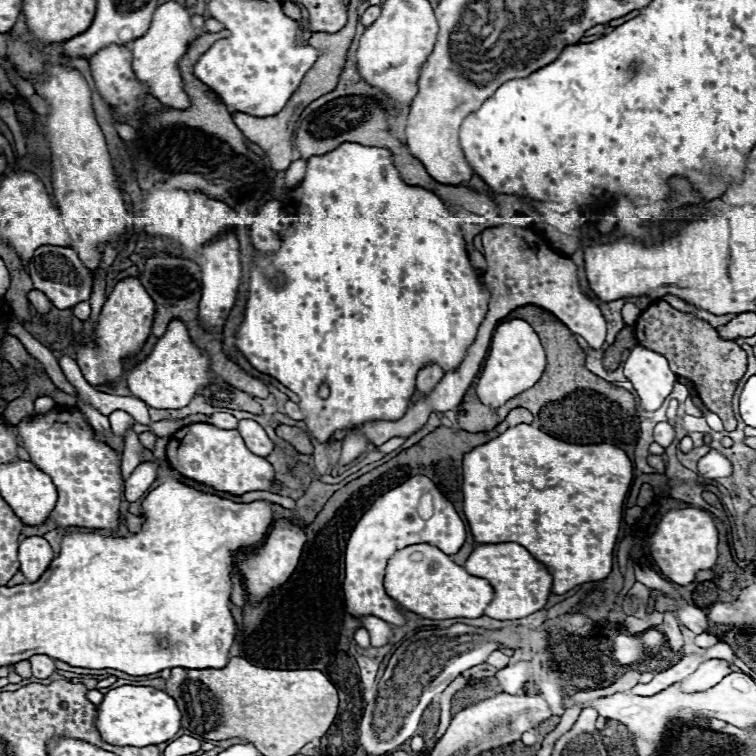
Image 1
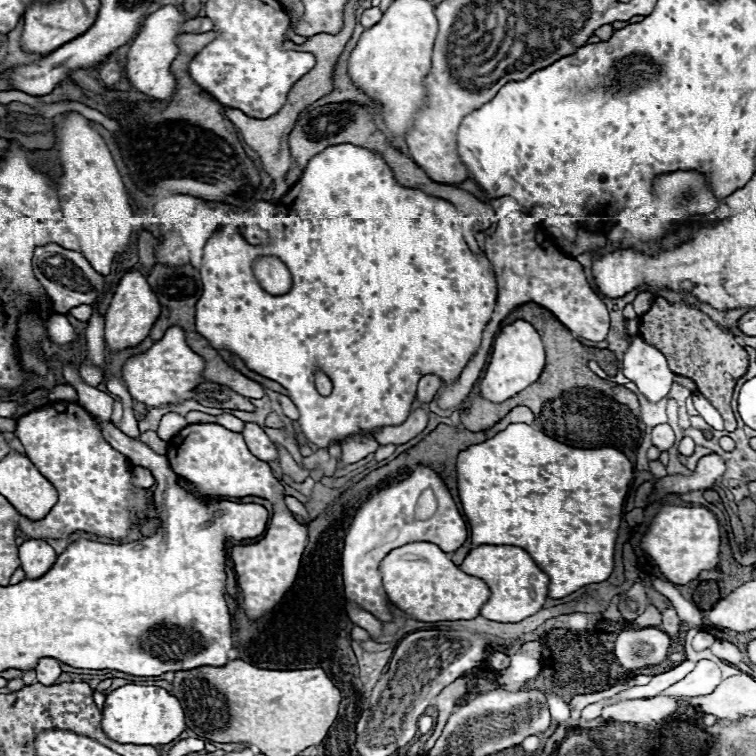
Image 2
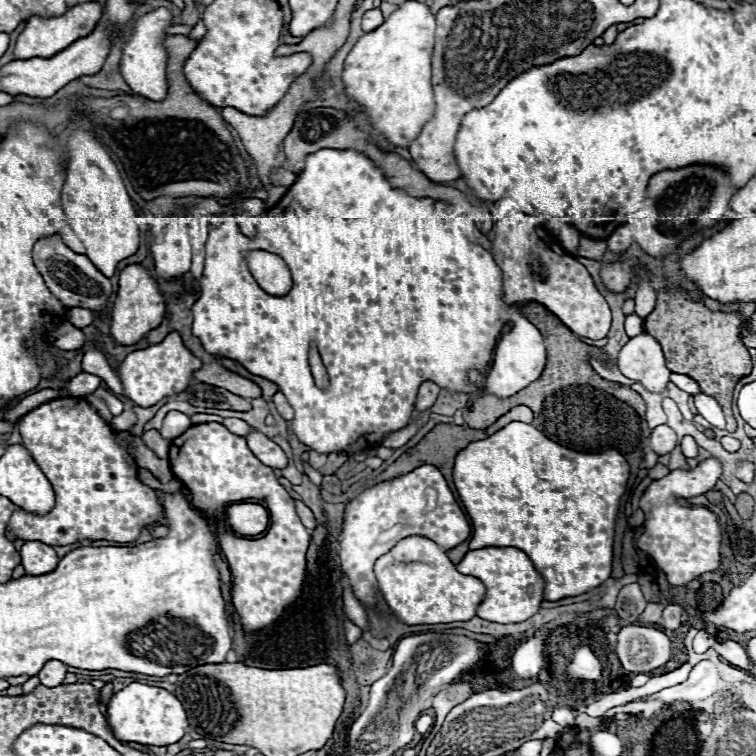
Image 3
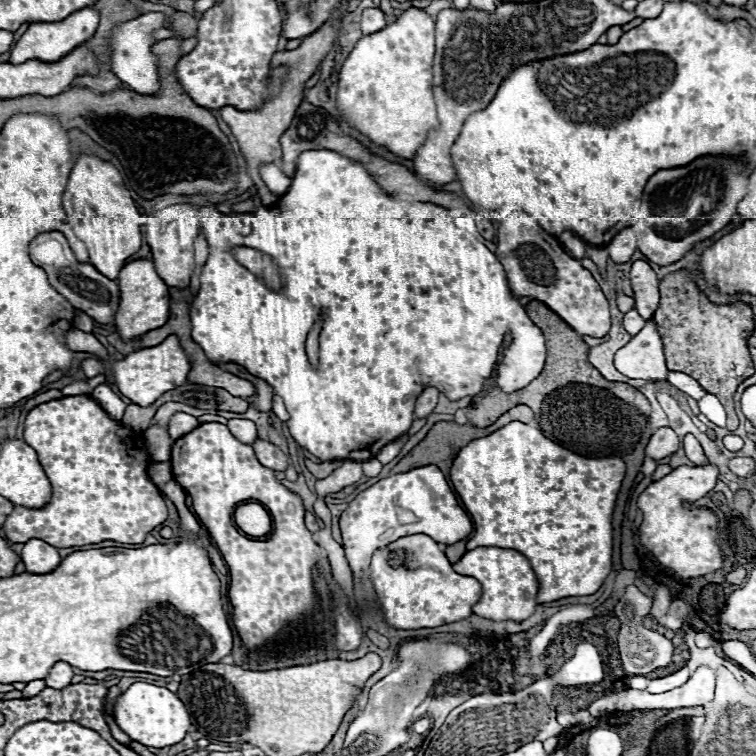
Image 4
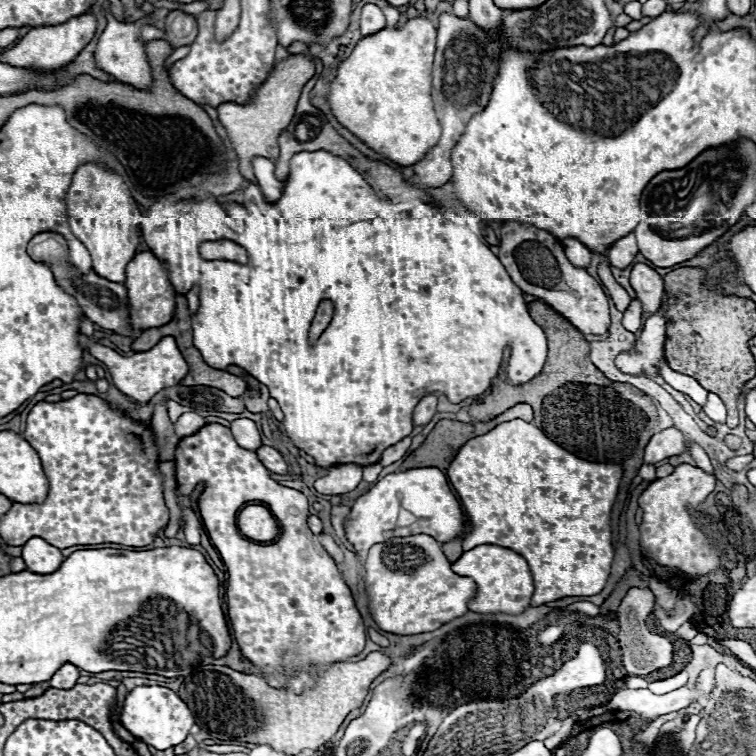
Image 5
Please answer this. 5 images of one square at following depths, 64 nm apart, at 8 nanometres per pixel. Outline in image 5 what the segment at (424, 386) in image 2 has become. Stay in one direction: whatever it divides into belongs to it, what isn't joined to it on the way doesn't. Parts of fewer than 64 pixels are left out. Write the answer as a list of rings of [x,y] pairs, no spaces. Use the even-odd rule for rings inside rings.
[[[428,394],[418,402],[418,406],[414,408],[414,426],[426,426],[432,420],[432,416],[436,414],[436,400],[436,394]]]

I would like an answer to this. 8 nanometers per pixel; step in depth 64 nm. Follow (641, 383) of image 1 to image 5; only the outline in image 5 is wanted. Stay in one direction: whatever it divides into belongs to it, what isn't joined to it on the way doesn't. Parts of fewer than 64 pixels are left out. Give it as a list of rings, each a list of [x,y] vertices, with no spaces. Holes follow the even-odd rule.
[[[658,308],[644,324],[640,340],[634,344],[634,350],[628,354],[620,354],[616,358],[618,368],[626,374],[652,374],[660,366],[660,358],[664,352],[666,340],[666,320],[664,310]]]

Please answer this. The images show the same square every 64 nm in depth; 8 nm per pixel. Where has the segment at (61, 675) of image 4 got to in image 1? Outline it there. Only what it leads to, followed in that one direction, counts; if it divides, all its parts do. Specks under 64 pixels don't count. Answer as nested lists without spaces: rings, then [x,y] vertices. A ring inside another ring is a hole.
[[[38,654],[38,656],[30,658],[30,664],[32,664],[32,674],[36,678],[40,678],[40,680],[46,680],[52,674],[56,674],[56,664],[54,664],[54,660],[50,656]]]

